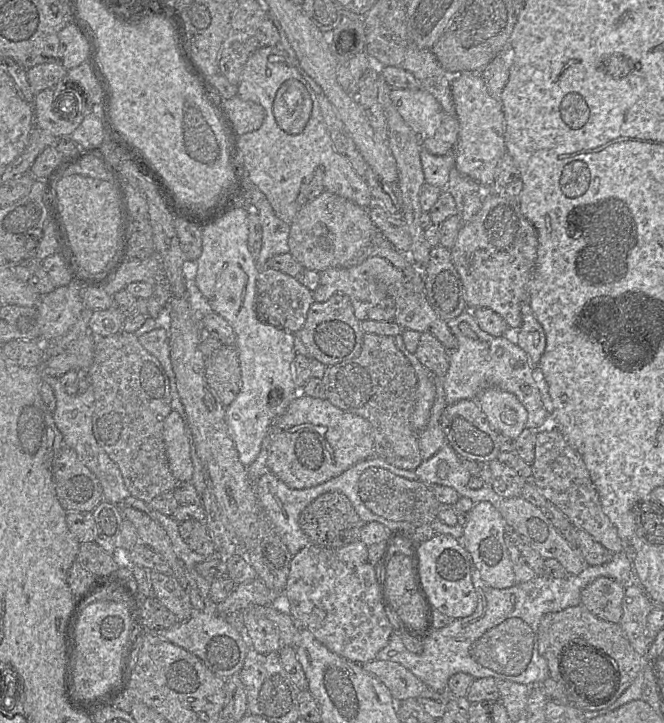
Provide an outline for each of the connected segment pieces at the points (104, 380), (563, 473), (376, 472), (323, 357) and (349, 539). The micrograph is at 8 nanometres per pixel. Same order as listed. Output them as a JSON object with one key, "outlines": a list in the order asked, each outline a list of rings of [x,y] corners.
{"outlines":[[[[120,331],[97,339],[93,362],[87,370],[94,393],[94,438],[118,466],[130,495],[149,503],[162,493],[172,492],[178,481],[169,469],[163,440],[164,421],[172,411],[172,399],[169,379],[160,362],[142,347],[133,333]]],[[[558,428],[536,434],[535,458],[531,467],[531,481],[576,528],[587,532],[613,554],[623,551],[617,529],[603,510],[598,490],[583,458]]],[[[369,468],[361,474],[358,481],[358,494],[366,508],[373,514],[395,522],[430,524],[437,519],[441,505],[432,487],[420,481],[397,476],[383,468]]],[[[334,294],[325,302],[318,303],[314,301],[308,310],[303,327],[298,333],[292,334],[298,335],[307,348],[310,359],[317,360],[326,367],[331,367],[353,359],[360,354],[364,332],[361,328],[361,322],[354,315],[349,297],[344,294]]],[[[340,492],[320,495],[299,516],[299,526],[310,539],[310,543],[325,548],[339,549],[359,541],[364,524],[349,499]]]]}

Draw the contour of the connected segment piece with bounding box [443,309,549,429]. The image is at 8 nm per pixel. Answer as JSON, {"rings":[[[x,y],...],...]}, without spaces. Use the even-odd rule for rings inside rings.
{"rings":[[[465,309],[459,316],[447,322],[447,325],[458,341],[458,347],[449,351],[449,368],[443,377],[443,388],[445,392],[446,406],[459,400],[476,399],[488,388],[498,388],[514,394],[522,403],[528,413],[525,428],[537,428],[547,419],[549,413],[541,400],[541,393],[533,377],[535,366],[531,364],[528,354],[518,345],[510,342],[503,335],[494,337],[483,331],[478,325],[471,309]],[[466,323],[475,332],[477,339],[465,336],[460,331],[460,324]],[[501,347],[504,352],[499,357],[495,350]],[[522,385],[528,385],[531,393],[526,395]]]}

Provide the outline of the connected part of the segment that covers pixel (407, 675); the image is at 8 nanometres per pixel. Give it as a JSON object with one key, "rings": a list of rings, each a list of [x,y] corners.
{"rings":[[[374,659],[361,665],[388,688],[395,701],[418,698],[429,689],[414,674],[396,662]]]}

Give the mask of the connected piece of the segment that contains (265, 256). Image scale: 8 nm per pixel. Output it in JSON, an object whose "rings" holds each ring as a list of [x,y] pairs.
{"rings":[[[258,188],[246,191],[251,191],[251,206],[257,211],[262,227],[261,250],[256,259],[260,272],[266,268],[266,263],[271,257],[289,253],[290,225],[276,216],[266,196]]]}

